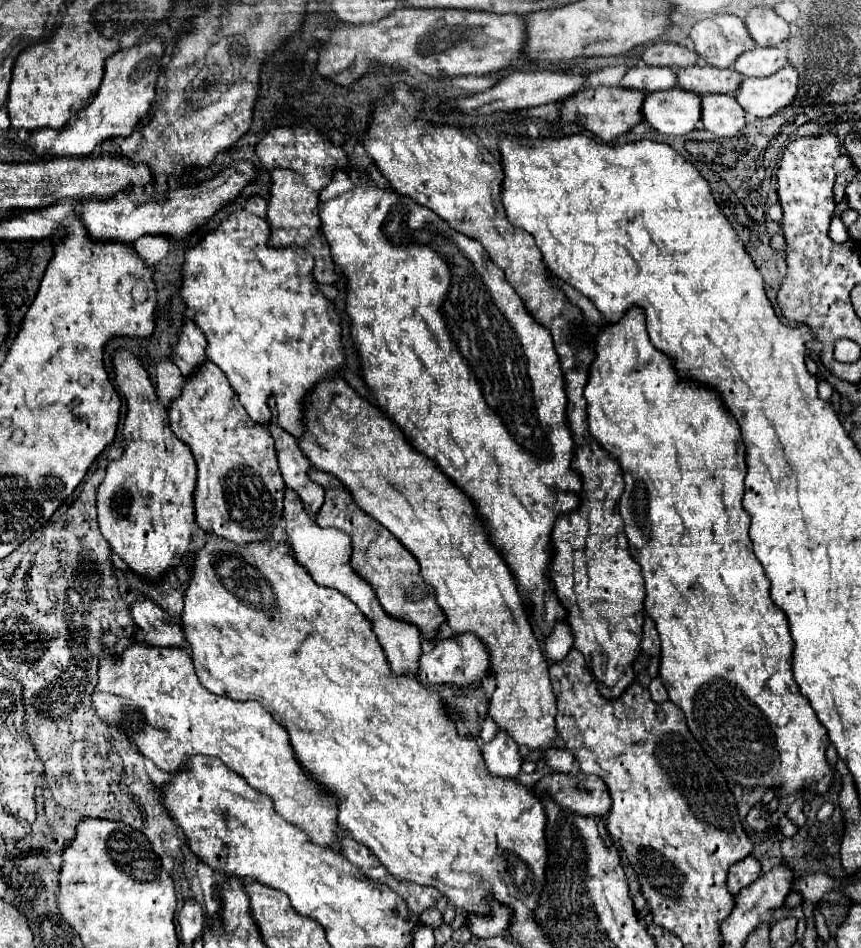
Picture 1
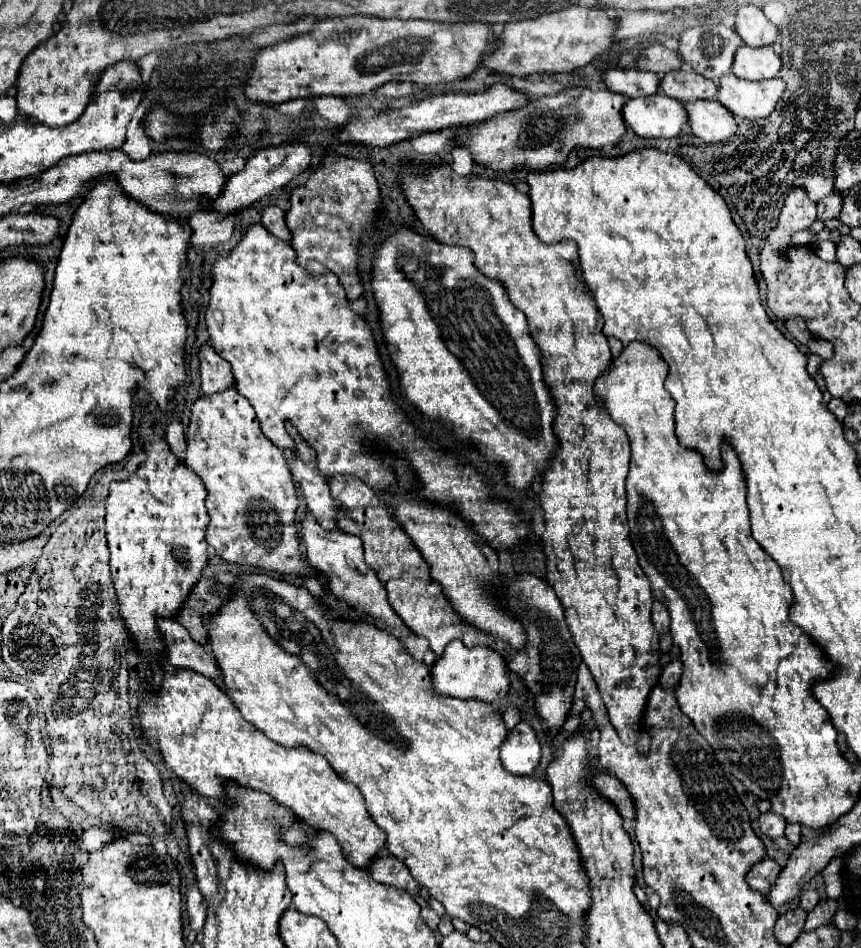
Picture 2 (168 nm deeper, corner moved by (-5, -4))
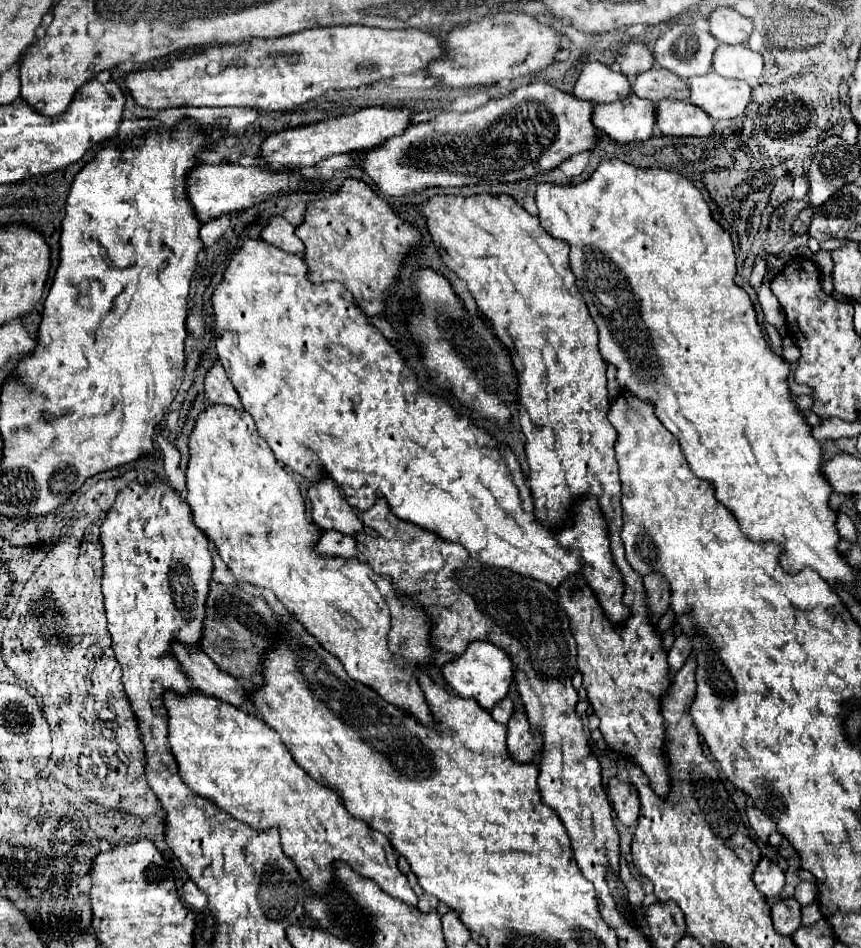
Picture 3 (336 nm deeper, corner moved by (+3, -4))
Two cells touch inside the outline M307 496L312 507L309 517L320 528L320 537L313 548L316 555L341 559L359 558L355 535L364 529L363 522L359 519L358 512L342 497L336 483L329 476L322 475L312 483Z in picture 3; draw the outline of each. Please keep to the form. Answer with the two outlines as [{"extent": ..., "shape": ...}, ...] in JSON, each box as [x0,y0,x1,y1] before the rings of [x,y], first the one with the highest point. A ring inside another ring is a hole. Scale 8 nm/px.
[{"extent":[307,475,364,536],"shape":[[[322,475],[315,480],[307,496],[312,507],[309,517],[320,530],[335,530],[355,536],[364,529],[358,512],[342,497],[336,483],[329,476]]]},{"extent":[314,530,359,559],"shape":[[[320,530],[320,537],[314,545],[316,555],[341,557],[341,559],[359,558],[355,536],[344,535],[335,530]]]}]

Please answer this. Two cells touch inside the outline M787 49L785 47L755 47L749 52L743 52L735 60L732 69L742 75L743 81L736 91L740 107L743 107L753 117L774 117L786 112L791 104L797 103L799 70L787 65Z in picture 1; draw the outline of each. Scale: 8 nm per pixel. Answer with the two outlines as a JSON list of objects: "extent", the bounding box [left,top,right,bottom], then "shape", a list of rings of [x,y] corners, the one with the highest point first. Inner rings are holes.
[{"extent":[732,47,787,78],"shape":[[[755,47],[749,52],[743,52],[735,60],[732,69],[744,78],[762,78],[775,75],[787,63],[787,49],[785,47]]]},{"extent":[736,65,799,117],"shape":[[[787,65],[775,75],[743,78],[736,91],[740,107],[753,117],[774,117],[797,103],[799,70]]]}]

